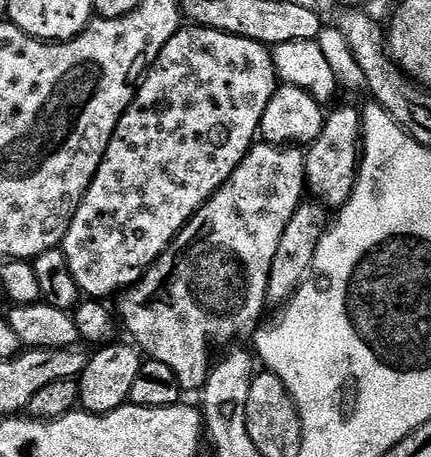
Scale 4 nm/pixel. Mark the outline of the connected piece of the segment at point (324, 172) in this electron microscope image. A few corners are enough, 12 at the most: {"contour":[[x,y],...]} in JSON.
{"contour":[[357,105],[326,114],[305,151],[308,190],[341,208],[358,179]]}

